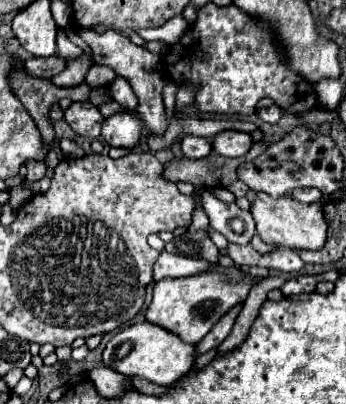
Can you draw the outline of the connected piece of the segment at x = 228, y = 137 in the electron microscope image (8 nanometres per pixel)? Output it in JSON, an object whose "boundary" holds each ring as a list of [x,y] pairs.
{"boundary":[[[230,129],[230,131],[218,133],[218,135],[214,137],[214,141],[212,141],[212,147],[214,147],[214,151],[220,153],[220,155],[236,159],[236,157],[244,157],[244,155],[252,149],[252,143],[254,143],[254,141],[252,141],[250,133]]]}

